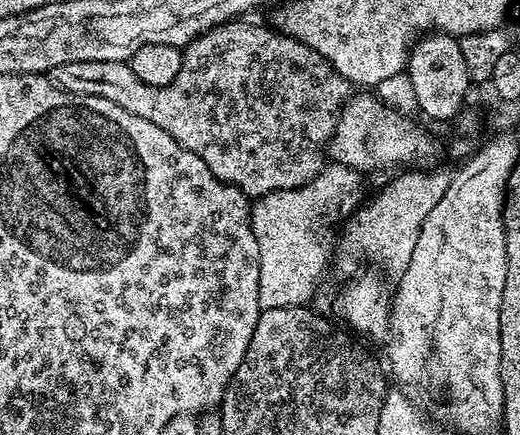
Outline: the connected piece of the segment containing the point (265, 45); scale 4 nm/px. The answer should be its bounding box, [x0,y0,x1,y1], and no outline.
[48,19,352,199]

